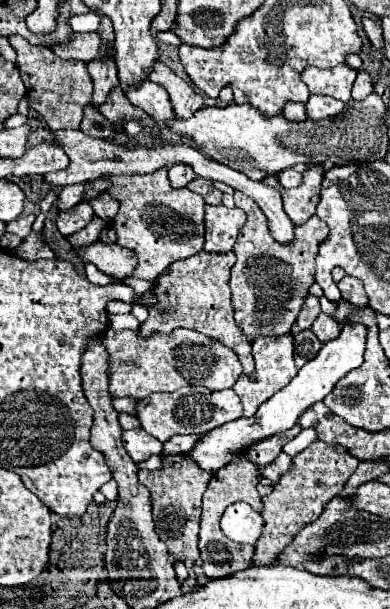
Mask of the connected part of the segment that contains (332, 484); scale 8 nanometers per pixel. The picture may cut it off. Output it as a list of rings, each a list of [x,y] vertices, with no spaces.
[[[316,440],[310,448],[294,456],[294,466],[286,472],[280,482],[274,486],[272,494],[264,496],[264,510],[262,518],[266,522],[262,536],[256,542],[254,564],[258,566],[274,566],[278,562],[278,554],[284,546],[288,546],[298,530],[306,524],[314,522],[324,506],[344,488],[346,480],[352,476],[354,468],[358,468],[358,460],[350,456],[346,450],[334,450],[326,446],[322,440]]]

